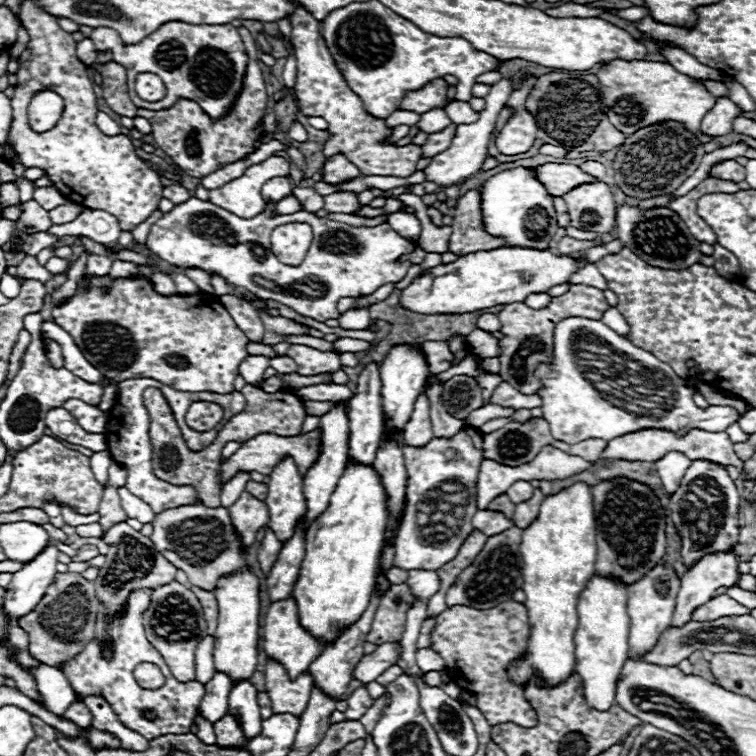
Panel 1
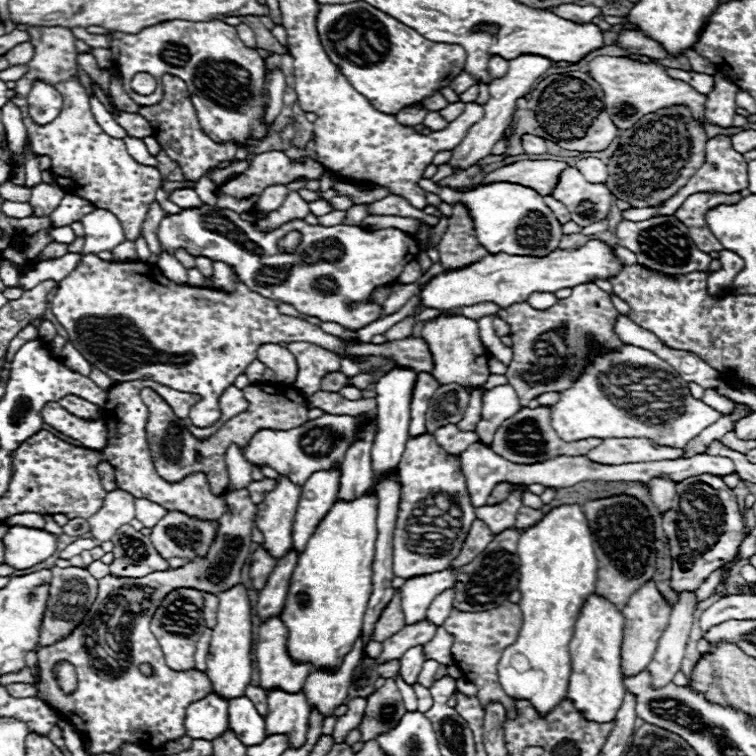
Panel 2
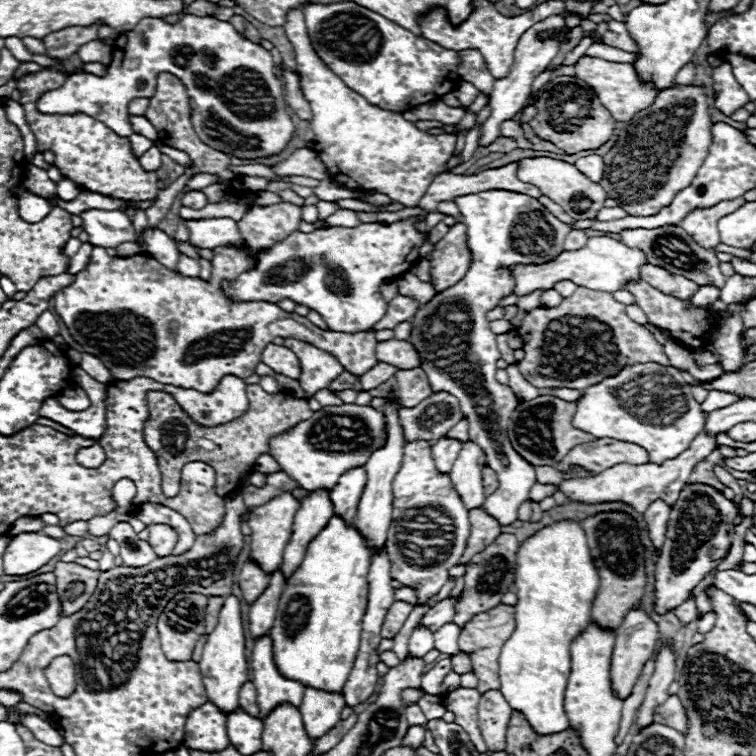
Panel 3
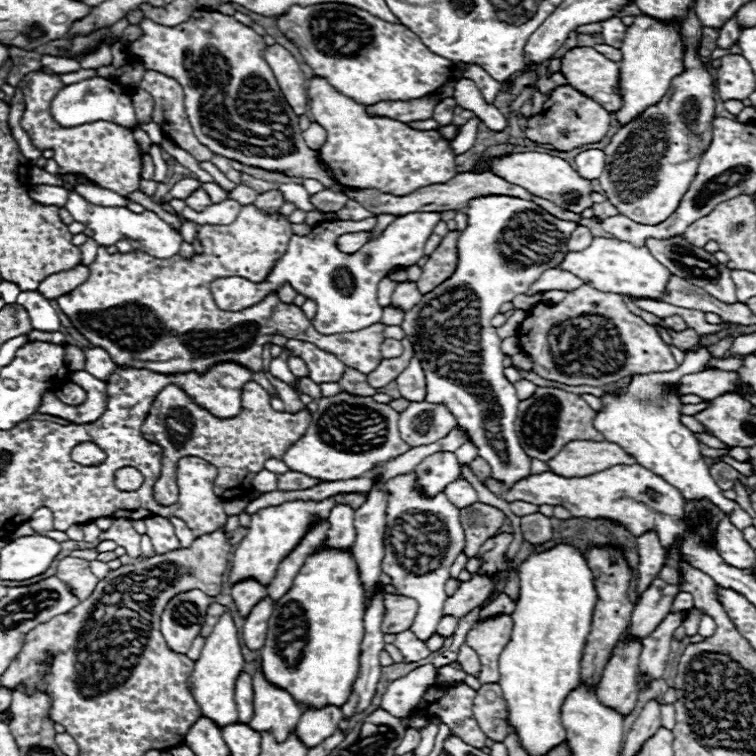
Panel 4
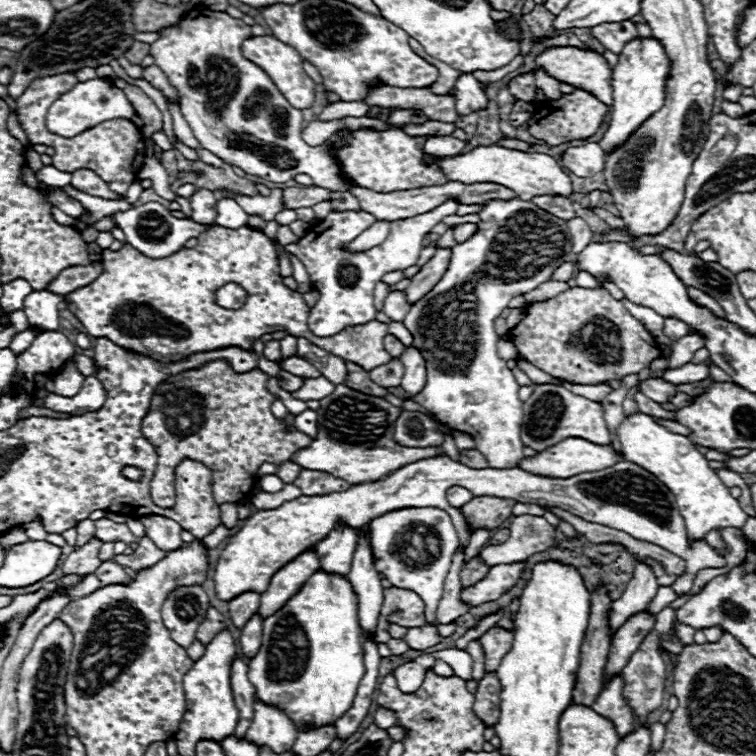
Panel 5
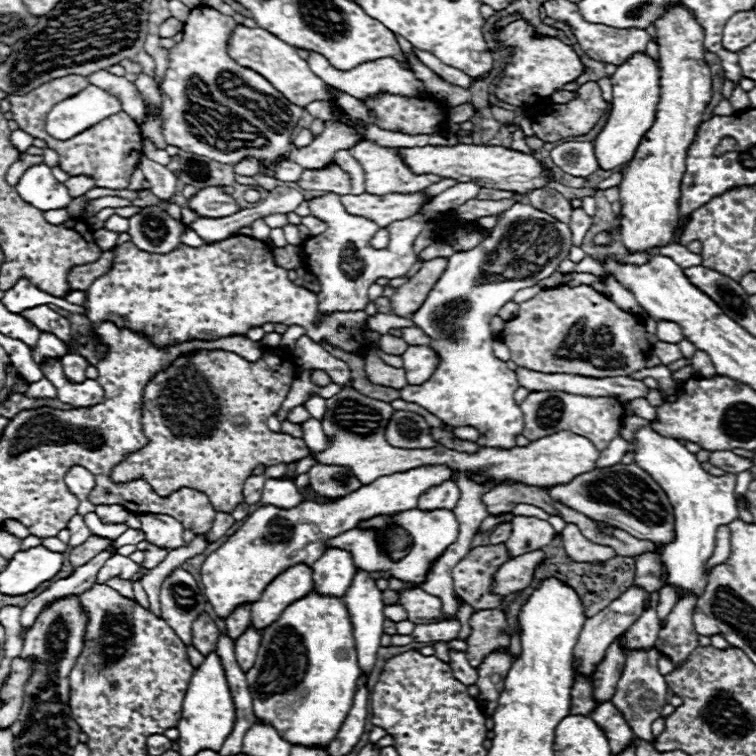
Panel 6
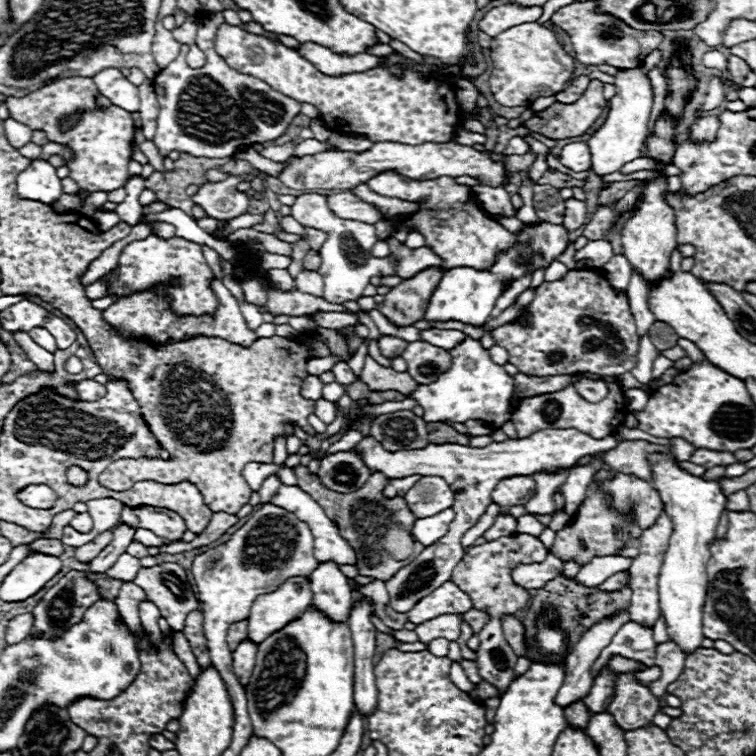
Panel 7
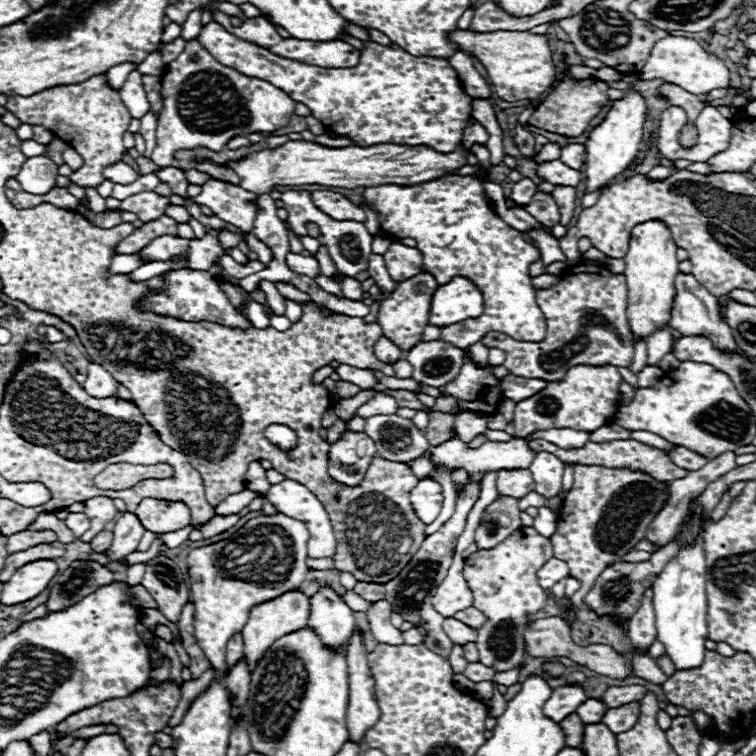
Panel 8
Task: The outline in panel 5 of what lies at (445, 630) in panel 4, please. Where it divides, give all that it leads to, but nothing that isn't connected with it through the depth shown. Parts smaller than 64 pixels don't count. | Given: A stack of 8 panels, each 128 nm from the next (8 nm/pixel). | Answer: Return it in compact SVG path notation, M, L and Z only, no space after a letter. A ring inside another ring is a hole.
M458 546L454 558L452 558L452 566L448 570L448 576L444 578L444 592L436 610L436 618L440 624L448 624L454 622L458 616L466 614L470 610L470 606L466 606L460 600L460 592L462 592L462 584L460 584L460 568L464 564L464 548Z

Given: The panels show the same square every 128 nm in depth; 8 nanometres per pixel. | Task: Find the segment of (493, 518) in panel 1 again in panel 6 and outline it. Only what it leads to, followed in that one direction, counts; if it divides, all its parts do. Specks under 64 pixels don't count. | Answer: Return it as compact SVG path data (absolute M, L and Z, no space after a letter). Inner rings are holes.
M516 202L510 210L502 212L500 224L492 228L490 238L486 238L480 246L468 252L460 252L448 258L448 268L424 300L418 312L414 312L412 322L422 328L432 338L432 348L440 356L440 366L432 374L432 378L420 386L406 386L400 390L400 398L406 402L414 402L448 426L474 426L480 430L478 446L494 446L494 448L512 448L516 446L516 436L524 428L524 418L520 406L514 404L514 392L520 386L516 380L516 372L508 370L506 362L498 360L492 354L492 338L490 338L490 320L498 314L498 310L514 298L514 294L522 288L530 288L538 284L542 278L548 278L564 258L568 258L568 250L572 248L570 226L558 222L546 212L532 208L530 204Z

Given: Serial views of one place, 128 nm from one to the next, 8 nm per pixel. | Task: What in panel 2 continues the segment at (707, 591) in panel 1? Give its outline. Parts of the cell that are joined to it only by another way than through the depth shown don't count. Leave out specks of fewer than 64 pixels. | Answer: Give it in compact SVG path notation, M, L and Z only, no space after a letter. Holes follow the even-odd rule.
M682 592L678 596L678 604L672 610L668 628L660 638L656 654L648 664L648 672L652 676L652 688L662 688L664 684L672 682L672 678L680 670L680 662L684 658L688 634L692 628L694 610L696 610L694 592Z

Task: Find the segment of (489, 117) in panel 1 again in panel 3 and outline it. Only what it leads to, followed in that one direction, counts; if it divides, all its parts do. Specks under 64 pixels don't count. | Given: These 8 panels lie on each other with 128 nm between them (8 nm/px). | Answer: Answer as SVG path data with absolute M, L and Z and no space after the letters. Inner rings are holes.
M554 14L554 16L548 16L546 20L534 24L528 32L524 32L524 36L520 38L520 42L518 42L518 46L516 46L514 64L512 64L512 68L510 68L510 74L508 74L504 80L496 80L496 82L494 82L492 98L490 98L492 116L490 116L490 118L484 122L484 126L482 126L482 136L480 136L480 144L482 144L482 146L492 144L492 142L500 136L500 124L502 124L504 120L510 120L510 118L524 106L524 102L528 100L528 96L530 96L530 92L532 92L532 82L534 82L534 78L536 78L540 72L544 72L544 70L552 64L554 56L558 54L558 40L556 40L556 38L544 40L544 38L538 38L538 34L544 32L544 30L546 30L546 32L560 32L562 28L566 28L564 16L562 16L562 14Z

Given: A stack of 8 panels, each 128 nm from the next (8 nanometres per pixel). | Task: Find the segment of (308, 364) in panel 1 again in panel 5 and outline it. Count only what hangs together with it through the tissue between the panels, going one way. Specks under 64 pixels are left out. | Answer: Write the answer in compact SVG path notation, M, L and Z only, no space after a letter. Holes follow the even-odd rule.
M298 338L298 352L296 356L308 360L312 366L316 366L320 370L320 374L330 380L332 384L342 384L346 380L346 362L318 346L314 346L310 340L306 338Z

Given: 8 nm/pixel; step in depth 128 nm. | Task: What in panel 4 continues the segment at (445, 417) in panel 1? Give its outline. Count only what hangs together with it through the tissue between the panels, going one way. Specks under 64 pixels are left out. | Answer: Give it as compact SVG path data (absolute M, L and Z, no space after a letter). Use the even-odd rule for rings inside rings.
M436 452L424 458L414 472L418 476L418 490L428 496L436 496L452 480L458 480L462 476L454 452Z

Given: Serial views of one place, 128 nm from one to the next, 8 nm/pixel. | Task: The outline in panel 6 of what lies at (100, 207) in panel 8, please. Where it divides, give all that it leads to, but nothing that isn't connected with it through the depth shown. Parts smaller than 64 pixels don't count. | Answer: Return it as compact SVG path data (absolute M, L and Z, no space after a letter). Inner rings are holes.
M114 214L106 221L105 228L121 234L128 231L129 222L128 219Z

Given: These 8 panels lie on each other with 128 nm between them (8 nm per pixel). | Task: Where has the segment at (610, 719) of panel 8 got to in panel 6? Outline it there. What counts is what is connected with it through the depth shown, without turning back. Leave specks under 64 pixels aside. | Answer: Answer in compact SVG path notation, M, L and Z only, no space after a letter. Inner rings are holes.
M652 648L648 652L632 652L628 654L628 660L624 664L624 670L622 670L622 676L618 680L618 686L616 686L616 694L612 698L612 704L626 716L624 720L628 722L628 726L632 728L634 736L638 738L644 738L644 740L652 740L652 722L656 718L660 718L660 712L664 708L664 704L668 702L666 698L666 682L664 682L664 676L658 672L658 650Z

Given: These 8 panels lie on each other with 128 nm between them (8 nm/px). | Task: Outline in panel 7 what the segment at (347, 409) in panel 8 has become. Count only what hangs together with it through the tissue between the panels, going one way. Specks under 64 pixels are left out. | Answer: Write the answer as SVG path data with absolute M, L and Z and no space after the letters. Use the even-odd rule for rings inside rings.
M366 356L366 364L362 368L360 380L372 390L372 392L382 392L382 390L396 390L402 394L410 394L418 388L418 384L404 372L396 372L392 368L384 368L376 364L370 356Z

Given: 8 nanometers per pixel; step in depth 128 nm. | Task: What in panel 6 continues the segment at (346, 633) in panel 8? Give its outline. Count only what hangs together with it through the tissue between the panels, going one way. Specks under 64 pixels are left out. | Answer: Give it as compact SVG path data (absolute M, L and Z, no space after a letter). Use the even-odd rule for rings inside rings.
M328 548L312 566L314 590L322 596L344 596L350 588L356 568L352 556L340 548Z

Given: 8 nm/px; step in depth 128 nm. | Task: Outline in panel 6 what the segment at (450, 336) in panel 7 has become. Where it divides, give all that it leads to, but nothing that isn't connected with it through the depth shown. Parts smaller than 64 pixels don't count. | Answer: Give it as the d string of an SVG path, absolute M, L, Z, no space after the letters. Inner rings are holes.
M412 326L412 328L404 328L402 330L402 338L412 346L412 344L430 344L430 336L426 336L424 332L420 332L420 328Z

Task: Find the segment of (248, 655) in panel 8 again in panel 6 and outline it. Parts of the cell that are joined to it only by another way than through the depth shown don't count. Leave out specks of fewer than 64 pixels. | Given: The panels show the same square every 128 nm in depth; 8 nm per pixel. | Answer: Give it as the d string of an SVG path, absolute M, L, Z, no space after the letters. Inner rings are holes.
M304 564L288 568L276 576L276 580L272 580L272 584L268 584L268 588L262 592L260 600L250 606L252 626L262 632L268 624L272 624L272 620L282 616L288 604L304 598L308 592L312 592L312 588L312 568Z

